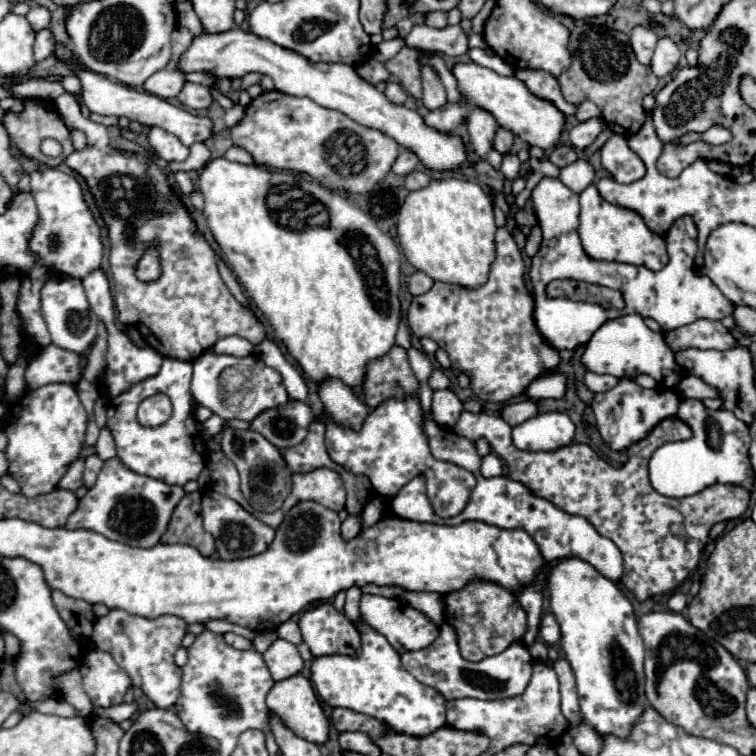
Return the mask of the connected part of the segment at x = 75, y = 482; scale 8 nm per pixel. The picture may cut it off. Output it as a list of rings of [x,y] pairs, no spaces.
[[[78,458],[72,466],[70,466],[70,470],[64,474],[64,478],[58,482],[58,488],[62,488],[62,490],[78,490],[80,486],[82,486],[82,470],[84,470],[84,460],[82,458]]]

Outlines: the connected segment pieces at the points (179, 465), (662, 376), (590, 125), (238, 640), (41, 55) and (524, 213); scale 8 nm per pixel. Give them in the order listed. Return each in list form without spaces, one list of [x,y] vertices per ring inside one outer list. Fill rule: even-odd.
[[[164,358],[164,364],[160,368],[160,374],[156,374],[156,378],[148,378],[132,386],[132,390],[108,402],[108,430],[112,432],[116,440],[118,458],[128,470],[162,480],[166,484],[176,484],[176,486],[184,486],[186,482],[196,480],[200,476],[200,472],[206,466],[206,444],[200,438],[200,432],[196,428],[190,380],[192,380],[190,362],[176,360],[176,358]],[[158,392],[164,392],[170,398],[174,412],[170,420],[166,420],[164,424],[156,428],[146,428],[136,420],[136,408],[144,398],[154,396]]]
[[[638,314],[608,320],[600,330],[594,332],[582,354],[582,364],[596,374],[610,374],[616,378],[636,378],[638,374],[652,376],[658,386],[674,390],[682,380],[682,370],[674,362],[672,348],[664,342],[660,332],[652,332]]]
[[[594,118],[594,120],[588,120],[588,122],[580,122],[578,126],[574,126],[572,130],[570,130],[570,142],[572,142],[572,146],[576,148],[576,150],[584,150],[586,146],[590,146],[594,140],[596,140],[596,136],[600,134],[600,130],[602,130],[602,120],[598,120],[598,118]]]
[[[224,634],[224,640],[236,648],[236,650],[252,650],[252,642],[244,636],[238,636],[238,634]]]
[[[40,30],[38,34],[36,34],[36,42],[34,42],[34,60],[36,62],[40,62],[40,60],[44,60],[44,58],[48,58],[50,54],[52,54],[52,50],[54,50],[54,34],[52,34],[52,30]]]
[[[525,209],[517,211],[513,218],[518,226],[533,227],[537,224],[535,214]]]

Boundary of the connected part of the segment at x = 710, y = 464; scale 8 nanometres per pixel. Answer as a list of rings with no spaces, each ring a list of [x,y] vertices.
[[[690,398],[680,402],[678,418],[692,428],[692,438],[682,442],[666,442],[652,454],[648,462],[650,484],[658,494],[668,498],[684,498],[698,494],[716,482],[738,484],[748,490],[754,486],[754,472],[748,458],[748,424],[738,420],[728,410],[708,410],[700,400]]]

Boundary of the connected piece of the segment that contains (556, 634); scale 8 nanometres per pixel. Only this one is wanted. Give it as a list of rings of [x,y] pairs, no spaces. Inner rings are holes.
[[[544,614],[540,620],[540,636],[548,644],[556,644],[560,640],[560,626],[552,614]]]

